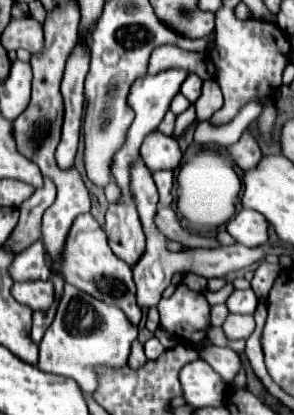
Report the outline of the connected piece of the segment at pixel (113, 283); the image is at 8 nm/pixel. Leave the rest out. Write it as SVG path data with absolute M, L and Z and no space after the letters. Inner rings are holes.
M90 213L78 217L70 229L70 237L66 243L66 257L62 259L62 275L64 275L66 283L90 293L92 297L96 297L108 305L120 307L132 325L140 323L142 311L136 305L136 289L134 289L134 281L132 281L132 269L126 261L118 259L112 253L112 249L108 247L104 229L94 221L94 217Z

